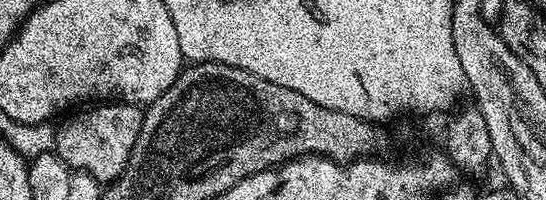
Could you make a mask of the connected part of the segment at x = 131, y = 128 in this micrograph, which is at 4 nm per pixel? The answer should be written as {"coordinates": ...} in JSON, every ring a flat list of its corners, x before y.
{"coordinates":[[119,99,111,103,96,103,89,109,92,110,88,114,73,112,69,121,59,122,54,152,68,169,89,173,101,183,111,183,126,167,144,122,144,114,141,106]]}

